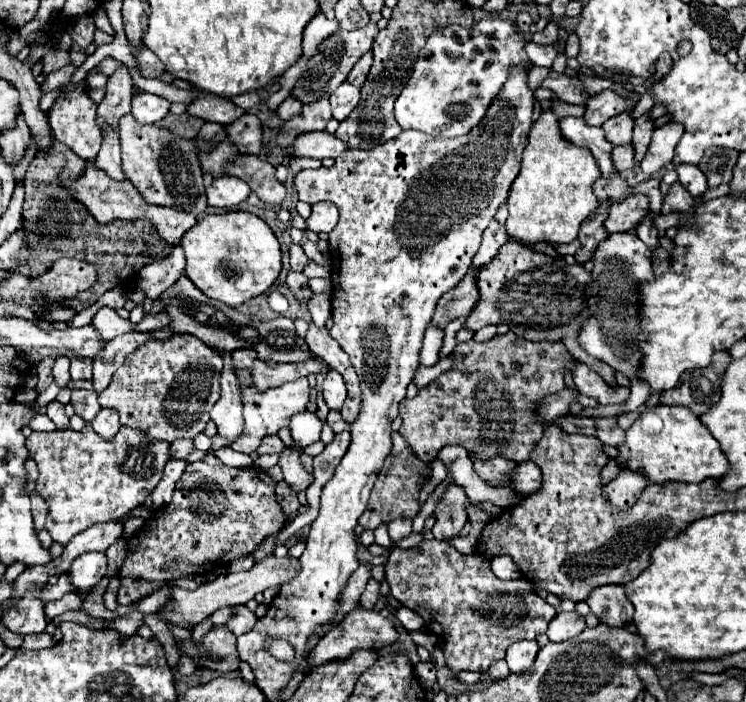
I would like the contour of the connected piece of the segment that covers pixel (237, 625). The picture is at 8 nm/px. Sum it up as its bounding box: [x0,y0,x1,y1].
[227,605,257,635]

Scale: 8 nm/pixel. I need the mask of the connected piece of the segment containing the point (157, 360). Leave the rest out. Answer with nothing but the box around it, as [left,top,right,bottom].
[99,335,221,443]

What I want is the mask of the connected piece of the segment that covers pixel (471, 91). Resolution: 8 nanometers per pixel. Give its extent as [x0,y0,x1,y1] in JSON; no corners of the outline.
[395,15,529,137]

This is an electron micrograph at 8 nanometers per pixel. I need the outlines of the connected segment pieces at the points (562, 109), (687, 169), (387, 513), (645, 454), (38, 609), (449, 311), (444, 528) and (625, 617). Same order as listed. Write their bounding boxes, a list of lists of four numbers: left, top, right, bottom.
[[552,101,585,117],[675,165,707,197],[359,431,427,529],[619,407,729,483],[1,585,47,635],[431,273,479,329],[433,483,467,539],[587,585,633,627]]

